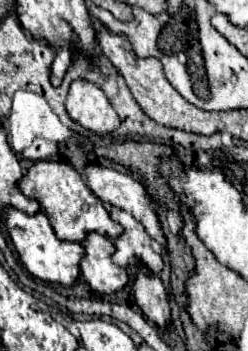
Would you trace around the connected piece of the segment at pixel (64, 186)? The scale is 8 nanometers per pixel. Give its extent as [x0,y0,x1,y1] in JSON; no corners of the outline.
[18,160,122,242]

